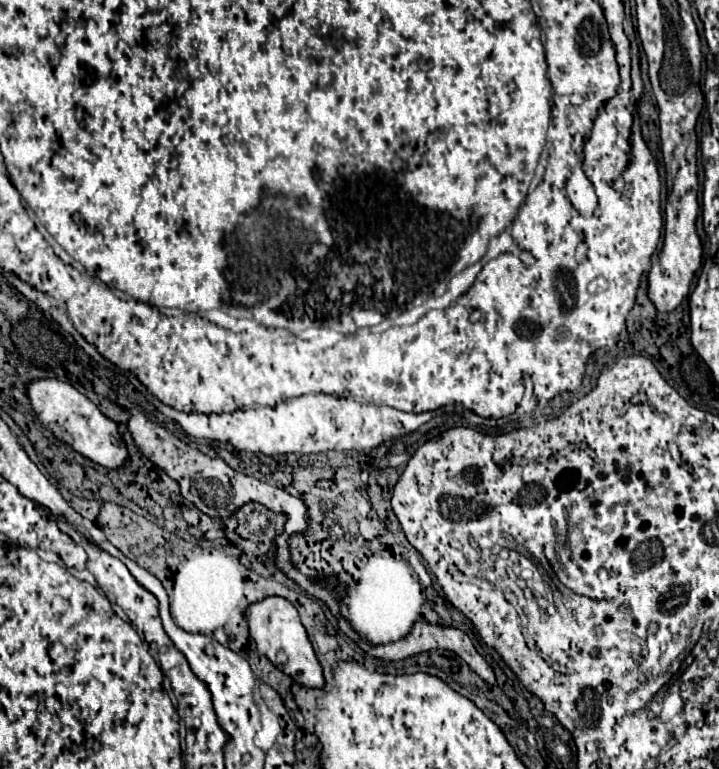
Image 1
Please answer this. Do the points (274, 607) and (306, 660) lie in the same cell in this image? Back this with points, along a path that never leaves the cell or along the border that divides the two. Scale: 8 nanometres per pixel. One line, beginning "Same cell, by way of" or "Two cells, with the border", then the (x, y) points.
Same cell, by way of (280, 625)

